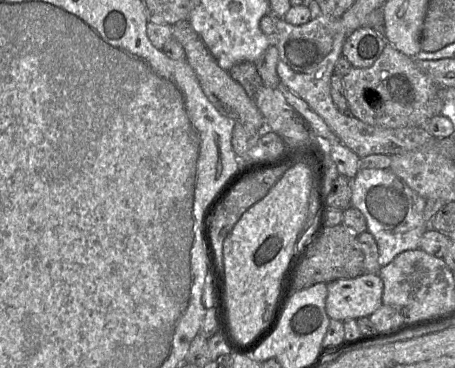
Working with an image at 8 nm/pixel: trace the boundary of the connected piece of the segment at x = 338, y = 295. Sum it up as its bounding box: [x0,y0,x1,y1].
[326,274,384,321]

